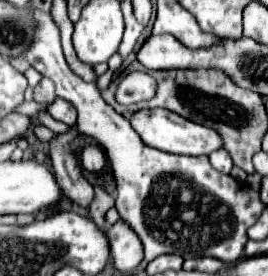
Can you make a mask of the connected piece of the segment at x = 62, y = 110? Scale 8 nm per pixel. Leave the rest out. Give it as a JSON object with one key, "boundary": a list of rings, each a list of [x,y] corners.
{"boundary":[[[57,97],[49,107],[47,111],[53,115],[53,119],[57,121],[63,121],[67,125],[75,125],[77,121],[77,109],[73,109],[73,105],[61,97]]]}

